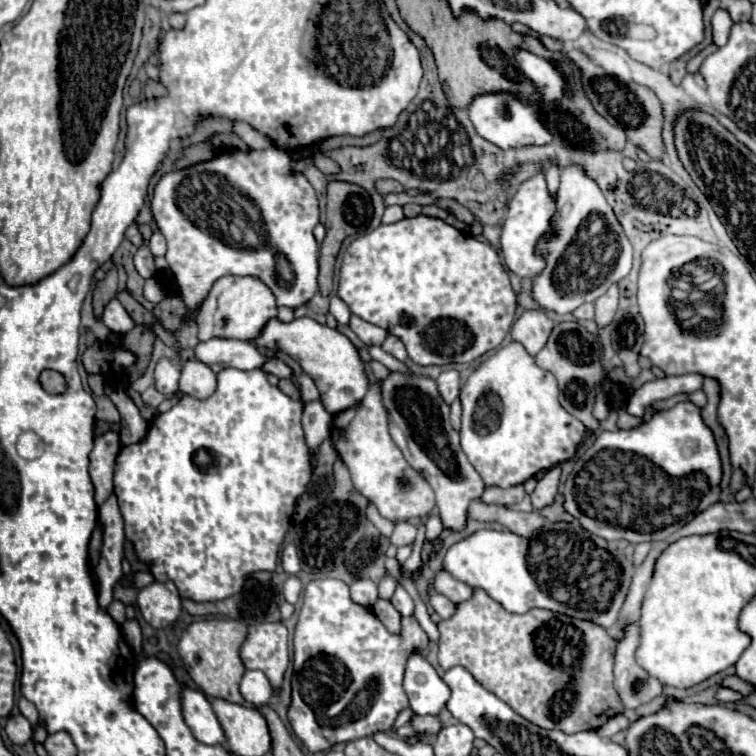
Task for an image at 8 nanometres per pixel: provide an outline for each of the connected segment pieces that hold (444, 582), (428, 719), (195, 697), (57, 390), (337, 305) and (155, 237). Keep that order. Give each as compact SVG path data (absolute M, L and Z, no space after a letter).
M440 572L436 576L434 588L436 588L436 592L448 596L454 604L460 604L460 602L464 602L464 600L468 600L472 596L472 594L468 594L468 586L466 584L450 578L450 574L446 574L446 572Z
M414 714L410 724L416 730L416 734L438 734L438 730L442 728L438 716L418 716L418 714Z
M182 684L180 706L182 706L184 722L188 724L196 740L204 744L224 744L226 738L224 738L222 726L202 690L188 688Z
M44 370L40 374L40 384L50 394L62 394L62 392L66 392L66 380L64 380L64 376L54 372L54 370Z
M338 296L330 298L330 314L338 320L338 324L348 324L350 320L350 310Z
M154 232L150 238L150 252L154 256L164 256L166 254L166 240L160 232Z

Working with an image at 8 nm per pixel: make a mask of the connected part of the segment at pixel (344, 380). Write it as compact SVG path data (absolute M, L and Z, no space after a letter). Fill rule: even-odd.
M274 318L264 326L262 334L254 340L254 344L264 346L268 350L278 348L292 360L296 360L302 366L302 370L316 382L320 390L320 402L330 414L338 414L342 410L356 406L368 392L368 376L364 362L356 346L348 340L348 336L344 336L336 328L320 324L312 318L296 318L288 324L278 322Z

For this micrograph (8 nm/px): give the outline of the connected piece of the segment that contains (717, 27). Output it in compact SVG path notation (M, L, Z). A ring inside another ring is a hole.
M722 8L716 10L712 18L712 36L714 36L716 46L724 46L728 42L730 28L732 28L732 18L728 16L728 12L724 12Z

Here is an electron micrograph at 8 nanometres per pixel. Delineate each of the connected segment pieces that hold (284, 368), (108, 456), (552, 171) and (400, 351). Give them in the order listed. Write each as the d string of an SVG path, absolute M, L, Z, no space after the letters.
M270 358L264 366L262 366L264 372L270 372L270 374L276 374L278 378L290 378L292 376L292 368L280 360L280 358Z
M106 432L104 436L94 440L94 450L90 452L90 478L96 488L98 506L112 494L112 476L118 452L120 440L114 432Z
M552 162L548 166L548 170L546 170L546 182L548 182L550 194L554 196L556 190L558 190L558 184L560 184L560 166L558 166L558 162Z
M390 334L386 340L384 340L382 350L386 350L388 354L392 354L394 358L398 358L398 360L402 360L402 362L408 358L406 348L404 348L404 344L400 342L400 338L396 338L396 336L392 336L392 334Z

